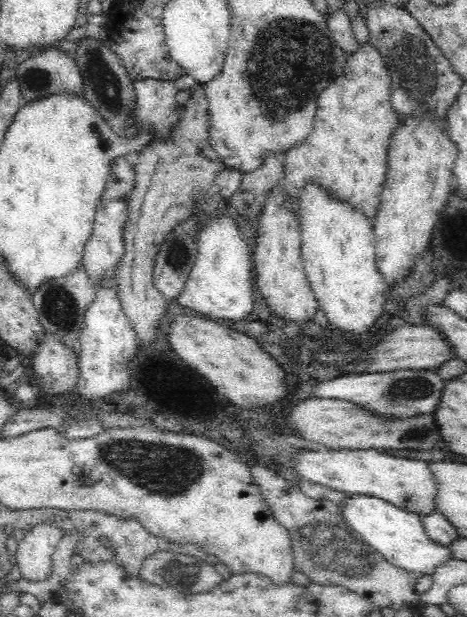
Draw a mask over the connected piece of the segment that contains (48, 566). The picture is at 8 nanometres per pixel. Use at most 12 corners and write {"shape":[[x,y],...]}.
{"shape":[[63,528],[25,532],[17,565],[27,581],[45,580]]}

